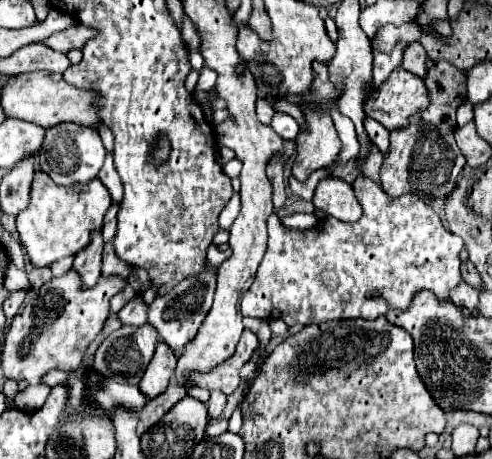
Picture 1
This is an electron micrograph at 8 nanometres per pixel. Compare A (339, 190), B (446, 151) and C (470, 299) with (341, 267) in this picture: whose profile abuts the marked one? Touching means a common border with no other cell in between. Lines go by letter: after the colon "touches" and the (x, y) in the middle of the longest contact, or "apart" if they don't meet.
A: touches (360, 205)
B: touches (398, 196)
C: touches (452, 289)

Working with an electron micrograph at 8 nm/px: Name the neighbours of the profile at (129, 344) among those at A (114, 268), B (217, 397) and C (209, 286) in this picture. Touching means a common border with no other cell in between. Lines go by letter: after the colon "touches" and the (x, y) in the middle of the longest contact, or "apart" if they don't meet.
A: apart
B: apart
C: touches (155, 328)

